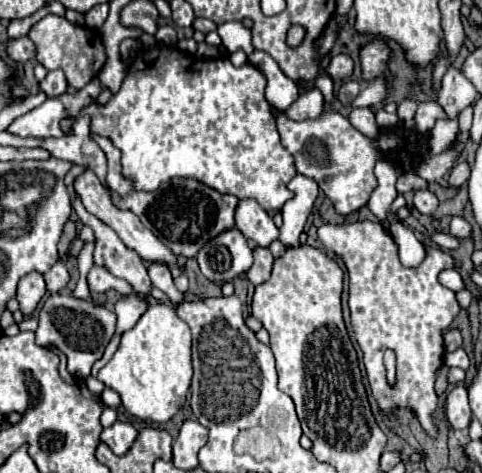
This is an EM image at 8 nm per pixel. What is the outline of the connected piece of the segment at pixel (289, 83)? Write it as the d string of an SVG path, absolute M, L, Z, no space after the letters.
M255 50L249 56L249 64L257 66L265 74L265 78L267 78L267 90L265 90L267 102L275 110L285 112L297 100L297 96L299 96L297 84L281 72L281 68L277 66L277 62L267 52Z

